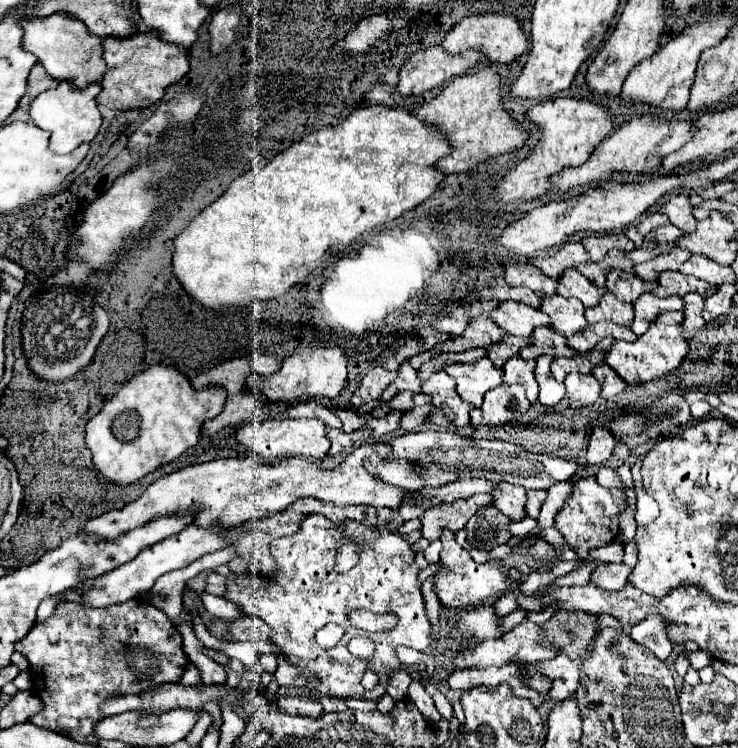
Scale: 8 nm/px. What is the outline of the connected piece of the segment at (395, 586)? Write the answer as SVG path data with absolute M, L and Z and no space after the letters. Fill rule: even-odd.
M312 514L304 520L298 534L290 538L278 538L272 542L270 550L272 556L276 556L280 574L268 578L270 586L266 590L244 588L234 584L238 576L230 574L226 584L228 586L226 600L238 604L248 614L262 618L268 626L274 628L272 638L274 646L280 650L282 656L288 656L290 664L296 666L300 674L306 676L310 688L326 696L338 698L356 696L376 700L384 694L390 672L402 668L402 662L394 654L396 646L408 646L420 652L428 650L432 642L432 626L424 612L424 600L420 592L420 582L416 580L416 570L412 568L414 564L412 546L396 532L370 530L358 522L348 522L348 532L360 542L362 548L360 562L348 574L334 572L334 558L340 542L338 528L334 528L330 520L326 520L324 516ZM354 608L372 610L376 614L392 612L398 616L398 626L392 632L364 634L362 630L356 630L352 624L348 624L348 612ZM328 622L340 624L346 630L346 634L338 646L316 652L314 634ZM358 634L370 638L376 646L374 656L370 660L360 660L352 656L346 648L348 640ZM366 670L378 674L378 684L372 690L364 690L362 686L362 676ZM312 676L320 676L320 682L312 684Z

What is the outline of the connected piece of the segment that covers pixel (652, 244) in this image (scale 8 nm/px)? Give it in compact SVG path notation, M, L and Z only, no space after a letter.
M666 224L666 226L660 226L656 230L652 230L650 234L644 236L644 242L640 248L634 248L632 252L626 252L626 256L638 264L638 262L646 262L646 260L652 260L664 252L670 252L672 246L676 246L676 238L684 234L680 232L676 226L672 224Z

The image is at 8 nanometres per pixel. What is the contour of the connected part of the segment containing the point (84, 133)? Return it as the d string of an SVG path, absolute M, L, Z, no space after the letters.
M60 82L58 88L38 94L30 104L30 118L42 130L52 134L50 150L56 154L70 154L82 142L92 142L102 126L102 114L96 106L96 96L100 94L100 84L92 82L86 88L76 88L72 82Z

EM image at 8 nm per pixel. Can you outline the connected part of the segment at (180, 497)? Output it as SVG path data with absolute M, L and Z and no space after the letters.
M364 444L350 454L352 466L340 466L338 470L320 470L302 458L288 458L276 466L266 466L258 462L256 458L226 458L226 460L220 458L206 464L188 466L184 470L178 470L150 484L136 502L130 502L120 510L106 512L90 520L84 530L94 532L106 540L116 540L120 534L132 528L138 528L140 524L146 524L148 520L154 520L156 516L182 512L196 504L202 504L204 508L198 512L194 524L200 524L200 526L222 524L226 528L232 528L248 520L256 520L260 516L280 512L304 496L314 496L318 500L332 502L338 506L366 504L366 506L376 506L376 508L398 510L398 506L402 504L406 496L406 490L390 488L390 484L376 480L376 476L368 476L368 472L362 466L362 460L372 452L386 456L388 446Z

